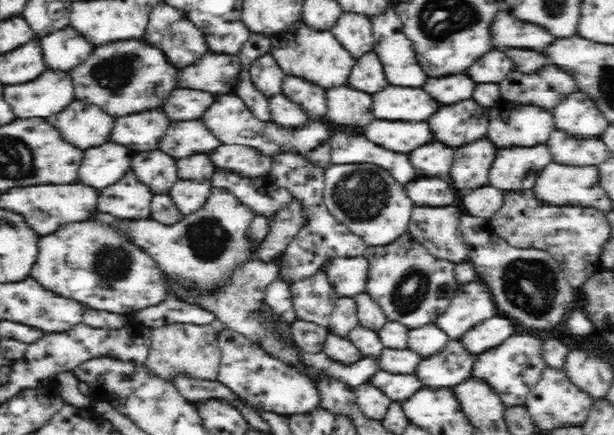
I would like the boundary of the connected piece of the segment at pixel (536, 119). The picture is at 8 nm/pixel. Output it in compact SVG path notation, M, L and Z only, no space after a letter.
M497 100L489 114L489 140L499 148L505 146L537 146L547 143L555 131L552 111L539 106L523 106Z

